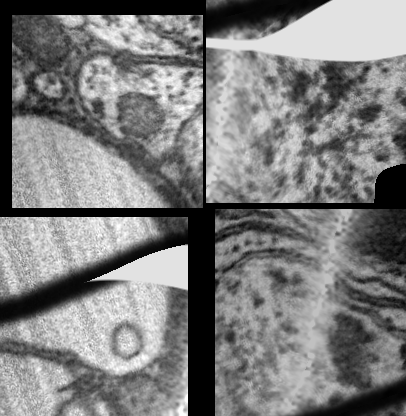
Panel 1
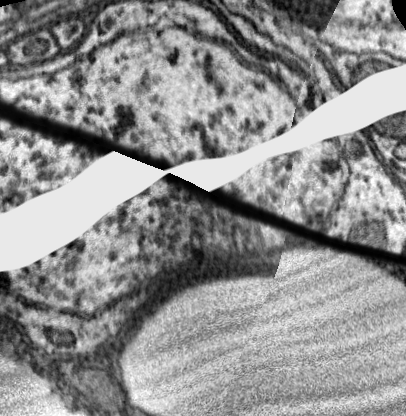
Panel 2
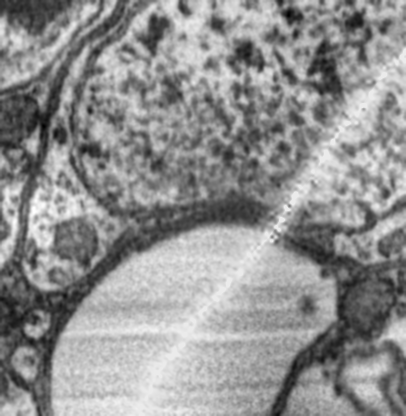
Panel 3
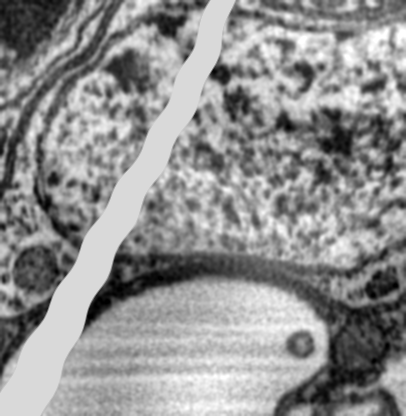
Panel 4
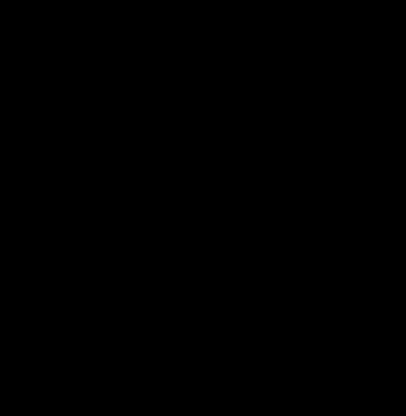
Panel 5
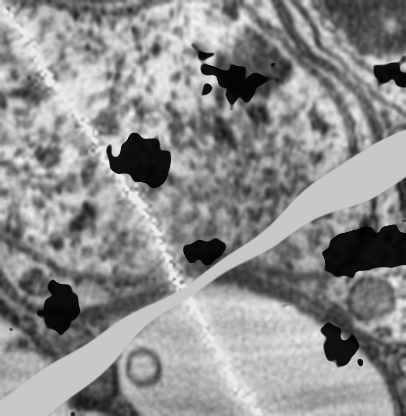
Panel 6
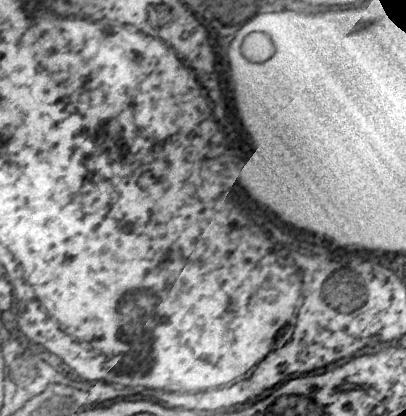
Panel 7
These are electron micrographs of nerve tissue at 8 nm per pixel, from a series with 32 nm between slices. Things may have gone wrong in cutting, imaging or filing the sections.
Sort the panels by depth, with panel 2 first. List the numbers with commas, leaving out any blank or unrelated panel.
2, 3, 4, 1, 6, 7

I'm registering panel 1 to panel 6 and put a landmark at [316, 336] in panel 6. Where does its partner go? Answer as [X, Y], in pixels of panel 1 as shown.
[122, 182]

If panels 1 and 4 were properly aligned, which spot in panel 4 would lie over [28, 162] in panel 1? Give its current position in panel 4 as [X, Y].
[80, 404]

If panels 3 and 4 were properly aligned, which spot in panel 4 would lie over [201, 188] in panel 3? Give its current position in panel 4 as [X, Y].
[202, 238]

